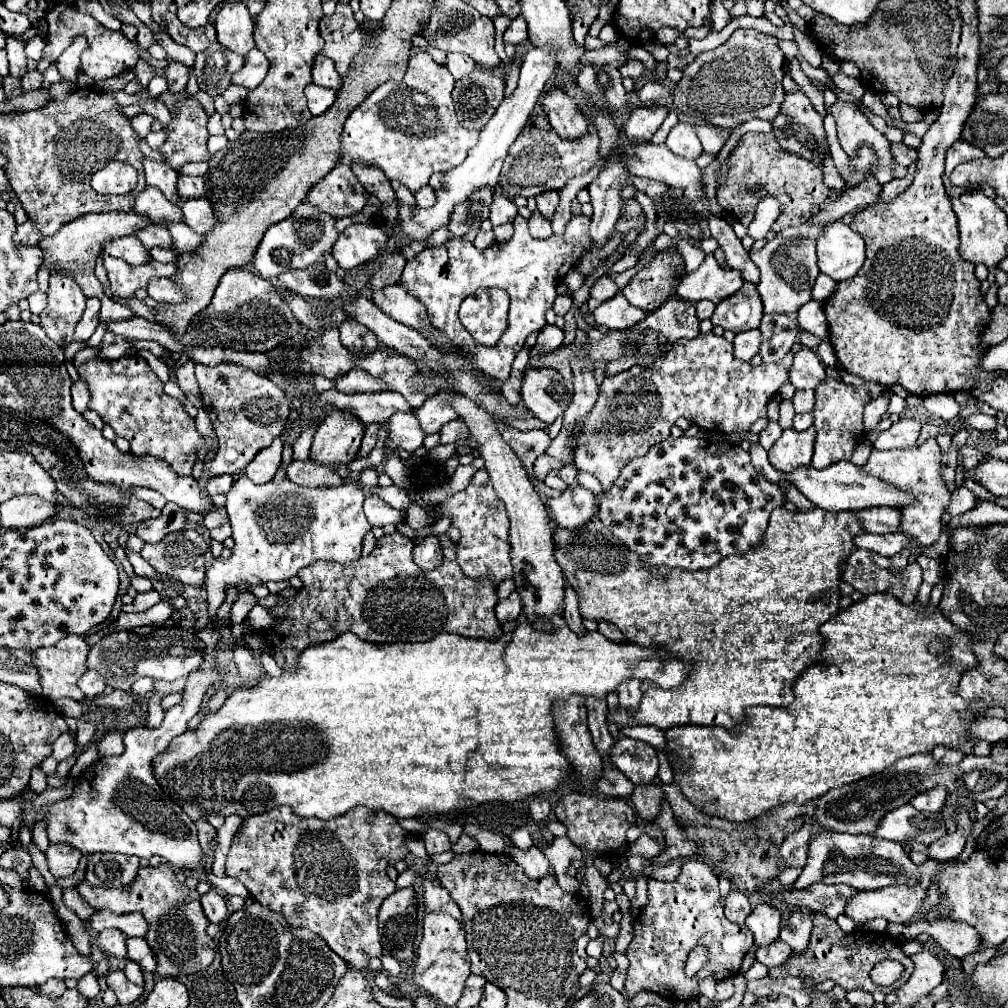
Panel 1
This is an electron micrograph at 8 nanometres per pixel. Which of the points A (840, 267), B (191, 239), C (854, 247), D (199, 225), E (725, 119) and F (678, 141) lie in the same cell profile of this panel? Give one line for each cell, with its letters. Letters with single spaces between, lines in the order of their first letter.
A C
B
D
E
F

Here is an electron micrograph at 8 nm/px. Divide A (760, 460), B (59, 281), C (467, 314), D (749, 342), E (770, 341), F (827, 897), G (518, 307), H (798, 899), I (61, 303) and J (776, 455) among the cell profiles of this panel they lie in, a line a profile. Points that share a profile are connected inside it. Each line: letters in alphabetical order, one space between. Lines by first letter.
A
B I
C
D
E
F H
G
J

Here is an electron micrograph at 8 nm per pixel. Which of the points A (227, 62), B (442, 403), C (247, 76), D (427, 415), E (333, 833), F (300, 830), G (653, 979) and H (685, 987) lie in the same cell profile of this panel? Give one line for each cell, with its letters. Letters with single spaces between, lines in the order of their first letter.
A
B D
C
E F
G H

